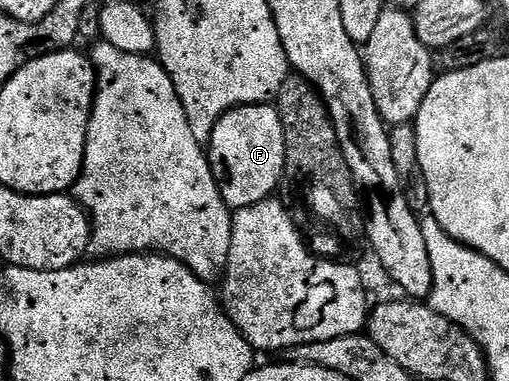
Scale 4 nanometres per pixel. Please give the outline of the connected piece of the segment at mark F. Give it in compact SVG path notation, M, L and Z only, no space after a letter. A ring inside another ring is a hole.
M272 103L244 104L219 118L207 145L209 165L221 197L230 209L246 208L270 199L285 170L283 122Z

